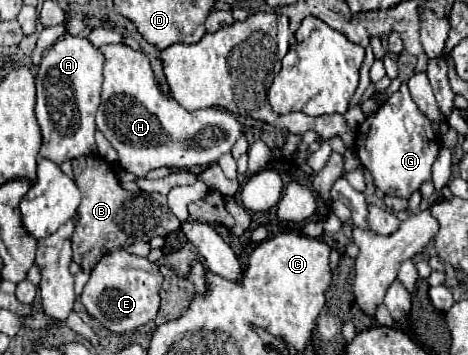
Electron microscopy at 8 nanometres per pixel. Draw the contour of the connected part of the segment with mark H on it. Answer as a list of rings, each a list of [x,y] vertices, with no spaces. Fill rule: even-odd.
[[[109,44],[101,46],[99,50],[105,56],[105,82],[101,106],[97,110],[97,130],[117,150],[119,166],[141,178],[149,170],[161,166],[209,166],[215,164],[221,154],[231,152],[235,140],[245,130],[237,116],[221,108],[187,112],[177,104],[175,98],[157,88],[153,68],[143,52],[137,52],[127,44]]]

